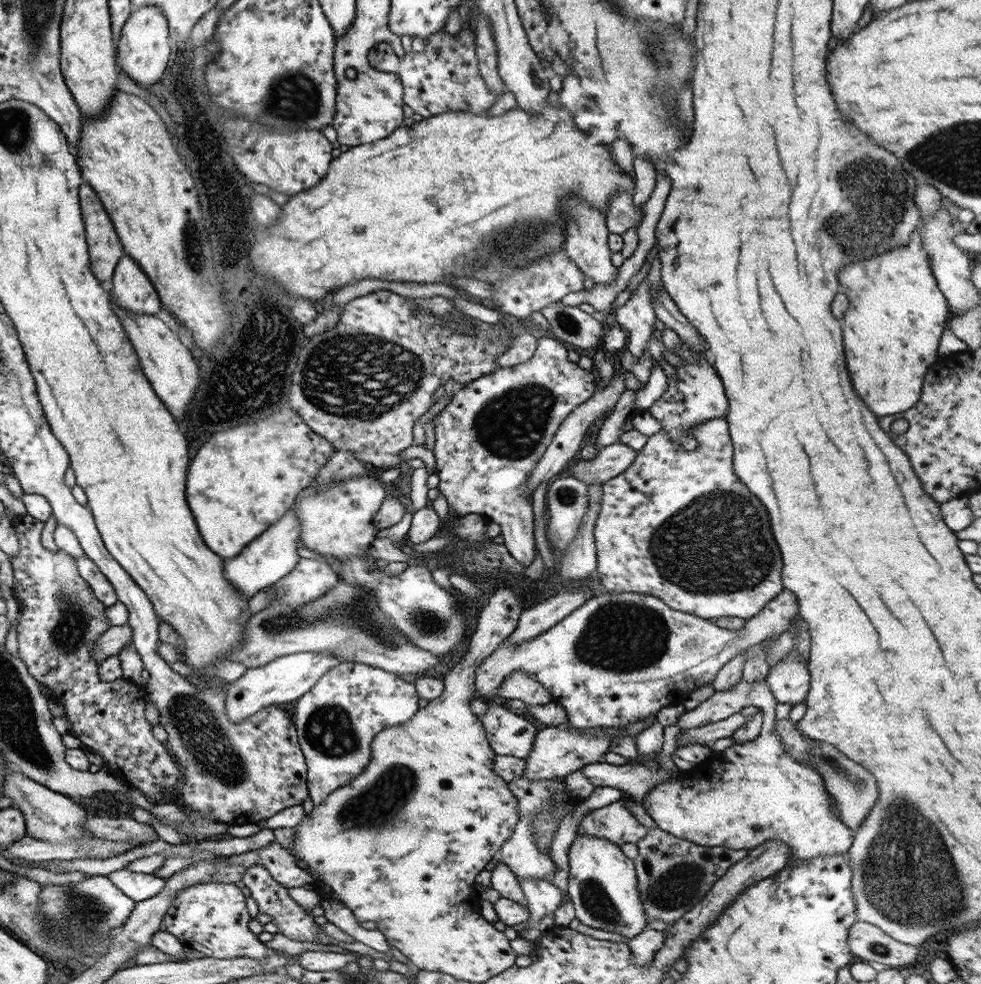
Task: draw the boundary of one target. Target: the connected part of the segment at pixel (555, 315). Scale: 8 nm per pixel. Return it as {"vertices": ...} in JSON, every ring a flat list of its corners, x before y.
{"vertices":[[557,301,547,304,539,311,549,324,550,336,558,341,567,342,581,350,597,350,601,346,604,335,601,323,578,307,563,306]]}

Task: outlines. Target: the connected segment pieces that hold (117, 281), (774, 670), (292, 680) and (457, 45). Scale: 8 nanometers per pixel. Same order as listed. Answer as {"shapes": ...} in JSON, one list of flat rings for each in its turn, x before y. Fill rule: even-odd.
{"shapes":[[[125,254,117,261,113,269,112,288,108,296,115,306,125,312,141,312,141,314,160,314,161,302,157,290,147,280,144,272]],[[789,650,769,669,764,680,776,702,795,706,805,700,808,691,810,676,806,660,796,650]],[[294,653,281,656,257,668,246,668,245,673,232,683,228,683,226,688,226,720,238,724,271,704,275,706,296,701,309,691,321,675,342,662,339,658,328,656,327,653]],[[445,28,433,32,424,41,420,52,410,51,397,58,386,42,378,42,367,52,367,63,381,72,397,74,401,80,402,102,409,106,414,114,429,119,445,112,467,112,480,115,487,112,497,96,487,90,475,56,474,32,470,28,459,29,455,36,447,34]]]}

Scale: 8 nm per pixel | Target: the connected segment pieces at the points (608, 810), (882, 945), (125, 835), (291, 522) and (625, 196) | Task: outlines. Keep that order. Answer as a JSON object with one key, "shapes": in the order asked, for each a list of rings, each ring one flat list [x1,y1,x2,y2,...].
{"shapes":[[[624,799,585,812,575,830,577,835,601,837,620,847,623,843,635,843,645,837,647,828,636,822]],[[855,921,849,926,847,947,863,962,881,962,889,968,907,968,917,957,916,946,897,942,872,924]],[[91,814,85,817,81,828,87,834,93,834,96,838,110,841,151,841,155,840,157,834,151,825,143,824,132,818,109,818,99,817]],[[291,504,273,525,269,525,257,538,251,540,237,556,223,559,223,576,246,598,250,598,265,586,276,584,293,570,300,559,297,555,297,547,300,546,299,532,301,532,301,527,297,523,295,509]],[[621,191,611,195,604,216,608,232,620,235,633,225,637,228,637,224,643,219,643,210,635,208,631,193]]]}

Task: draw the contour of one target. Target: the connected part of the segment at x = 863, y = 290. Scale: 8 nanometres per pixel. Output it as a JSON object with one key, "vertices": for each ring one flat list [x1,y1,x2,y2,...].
{"vertices":[[922,245,917,248,901,246,881,256,849,264,837,274,838,291,847,295,849,304,840,326,847,374,851,376,849,380,857,396,876,417,909,410,919,400,923,376,938,356,937,343,943,329,947,328,952,312,937,288,929,263,929,256]]}

